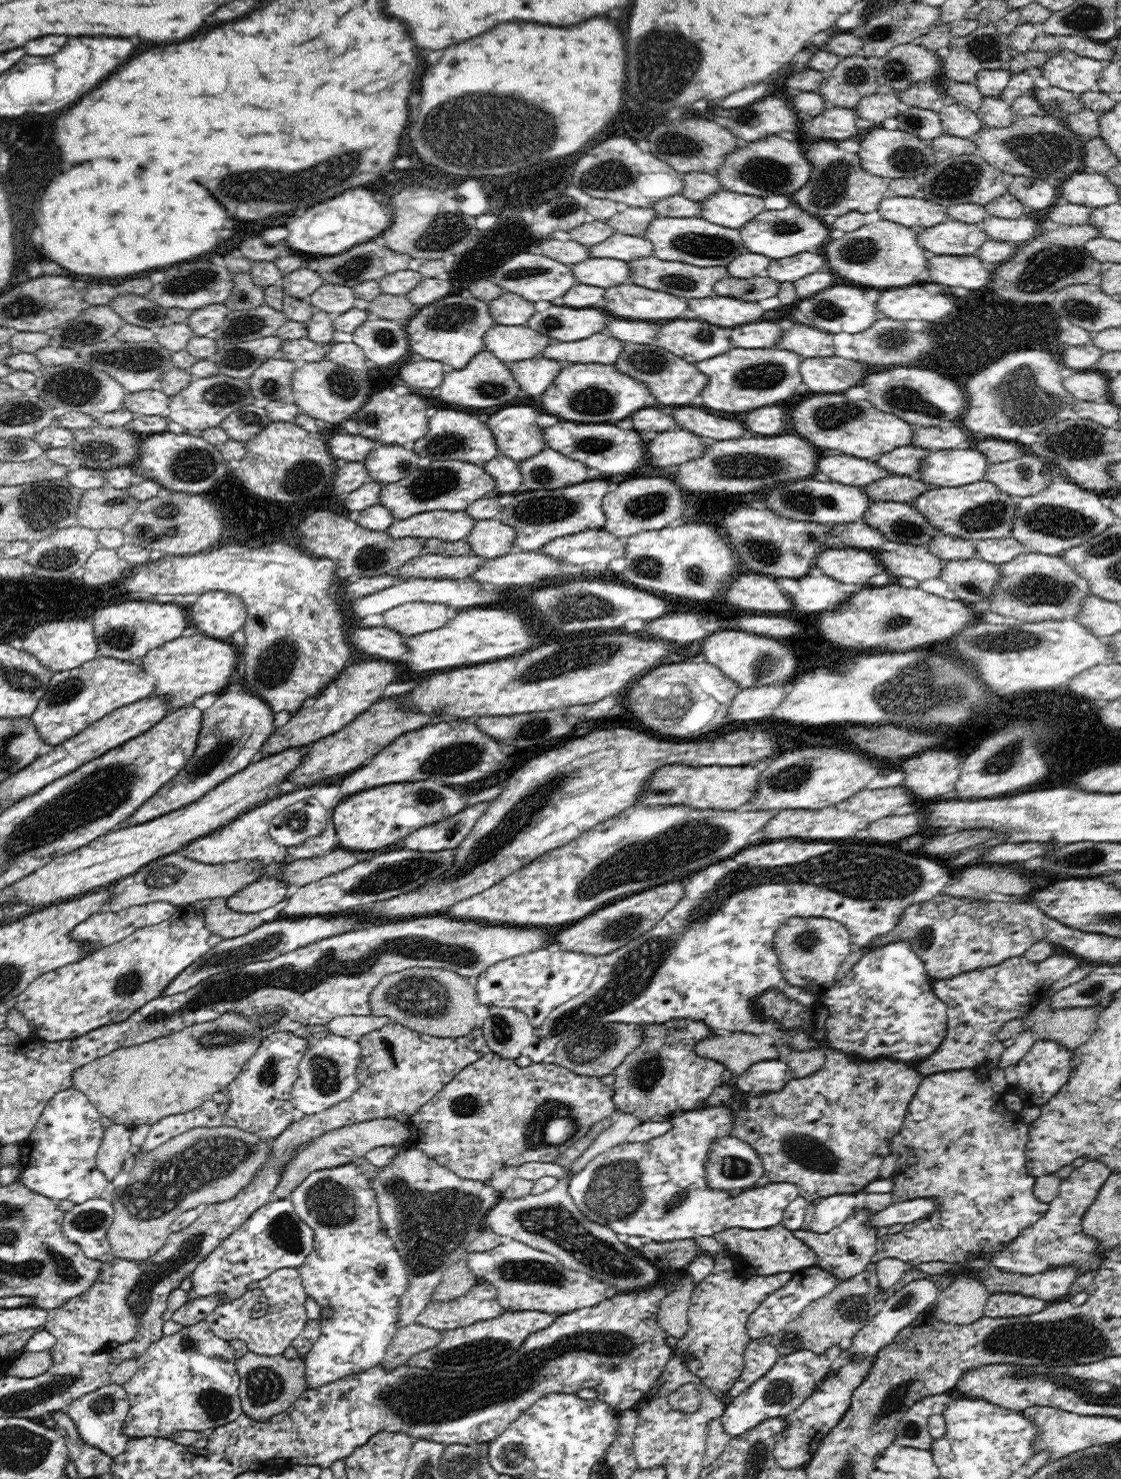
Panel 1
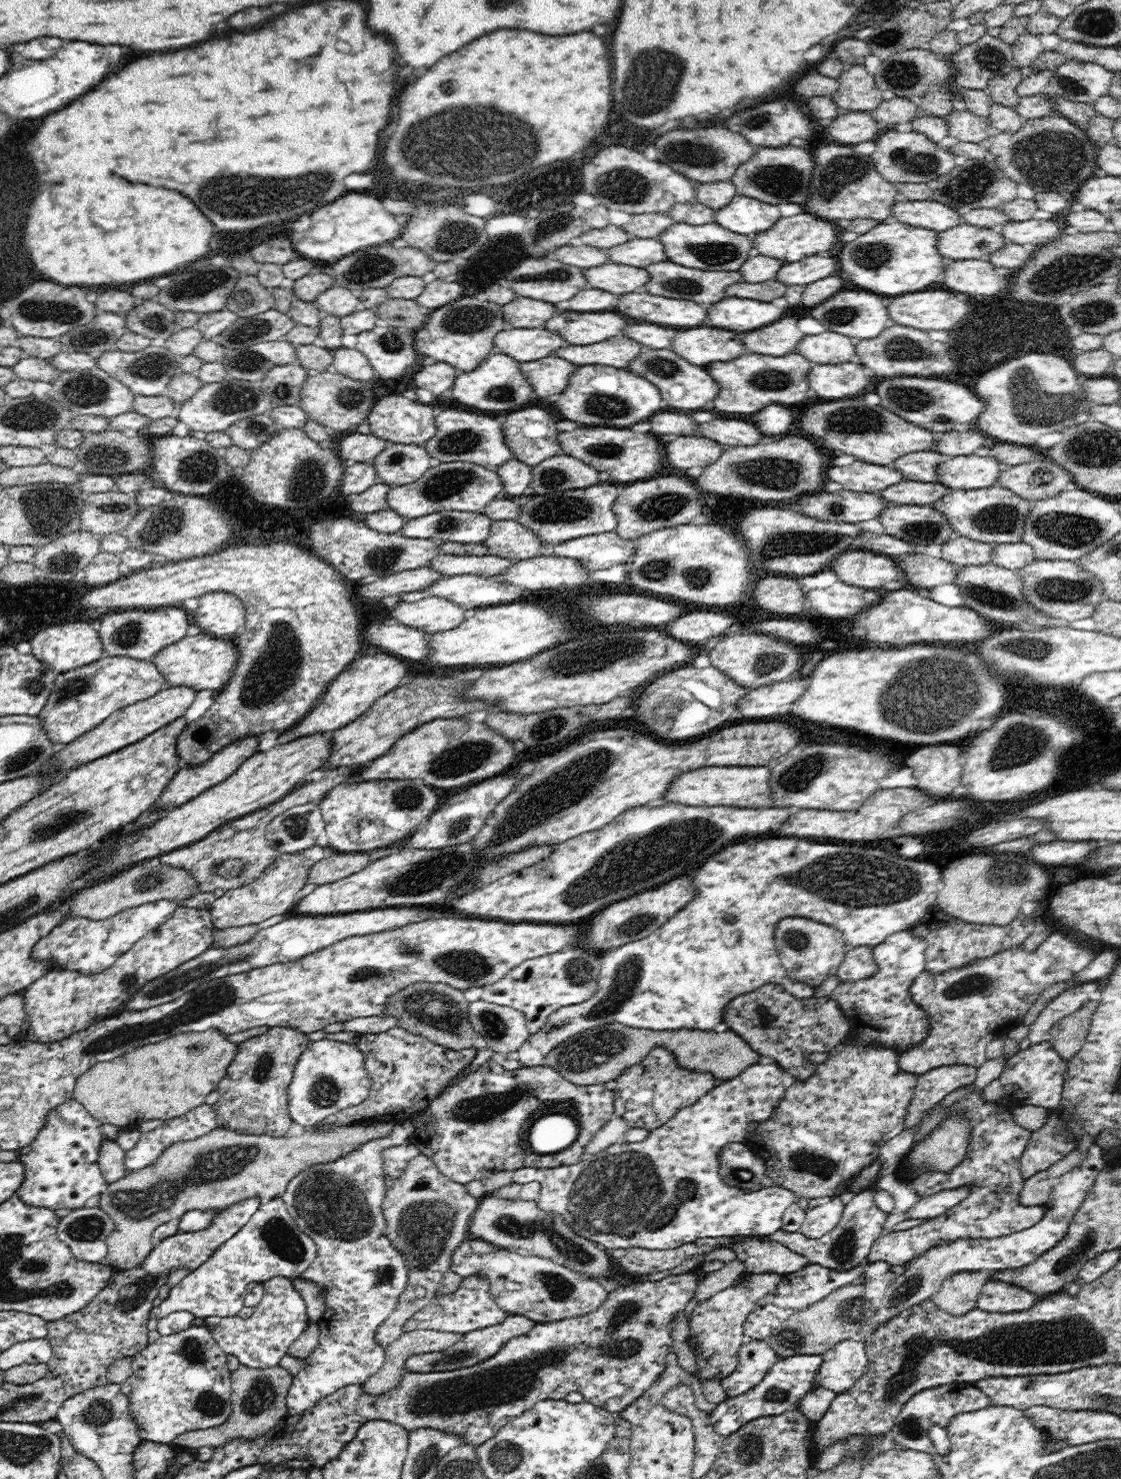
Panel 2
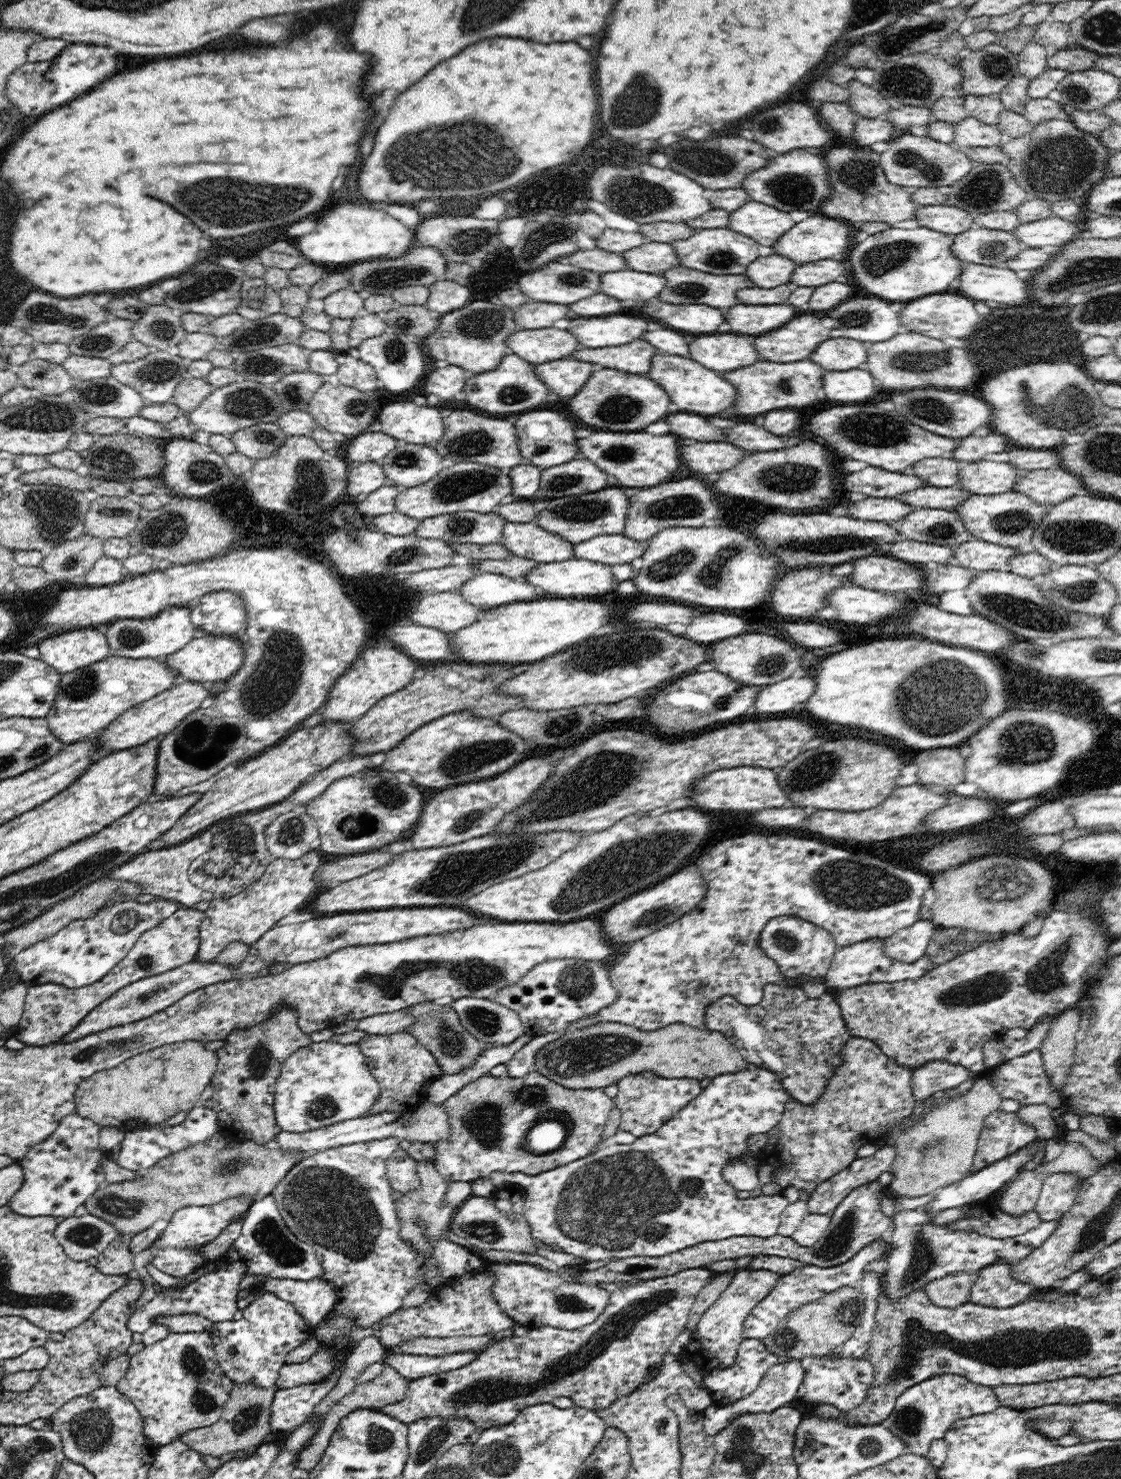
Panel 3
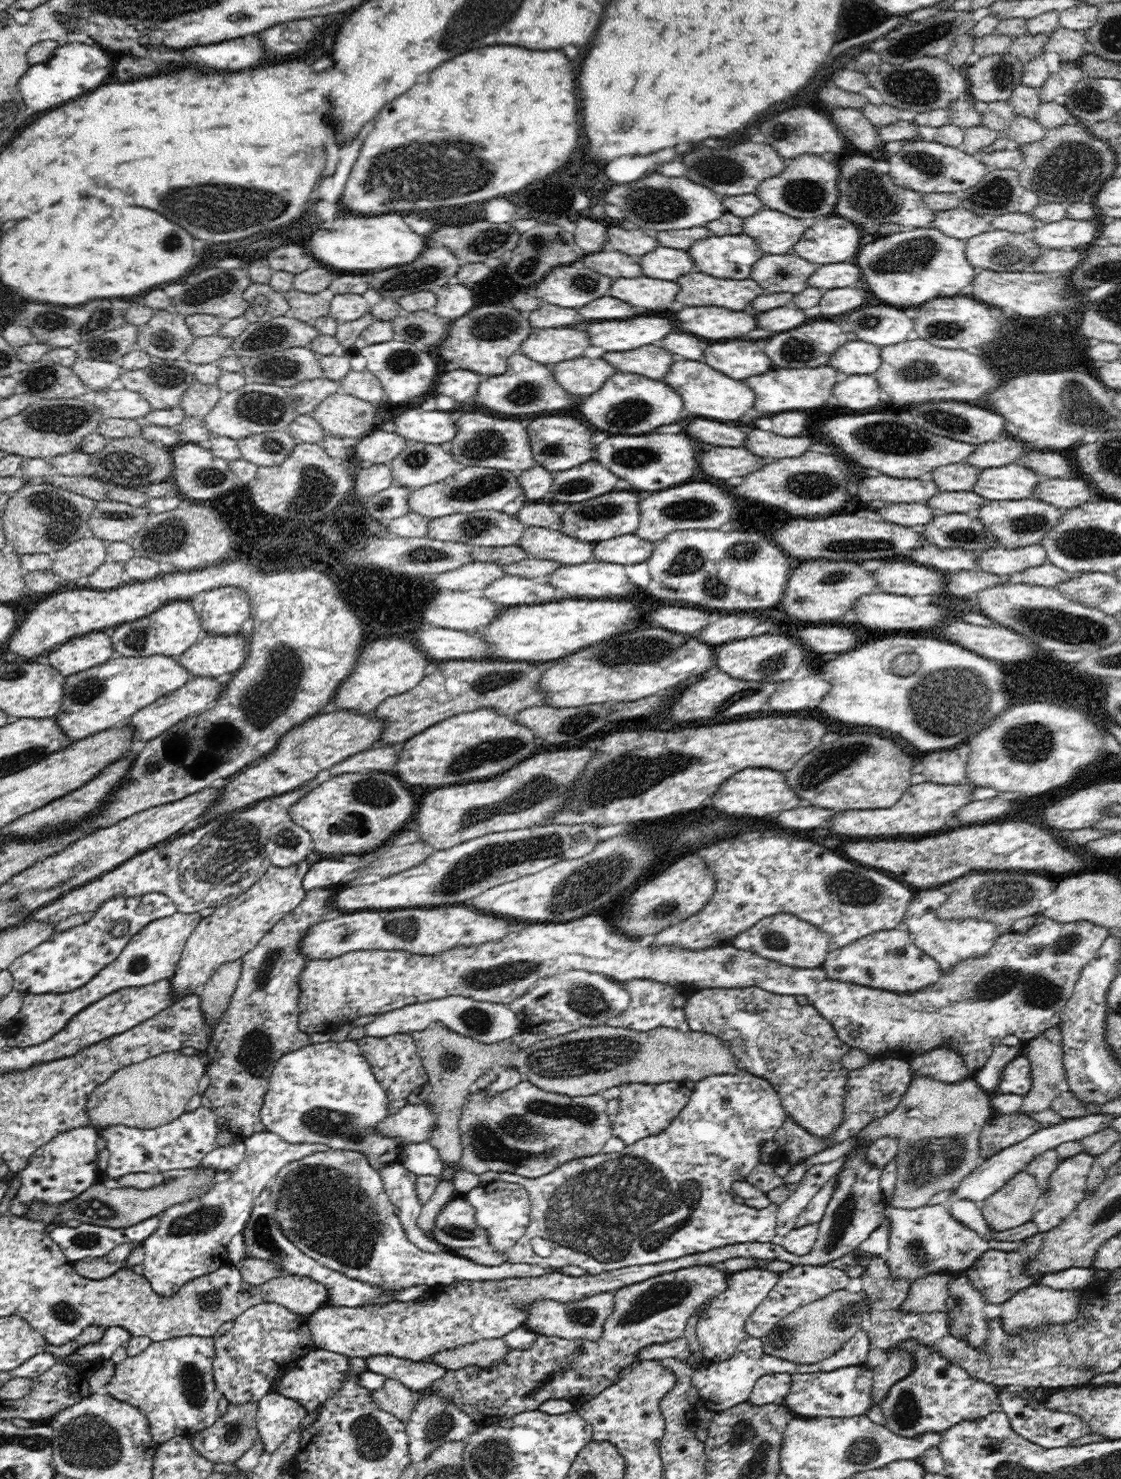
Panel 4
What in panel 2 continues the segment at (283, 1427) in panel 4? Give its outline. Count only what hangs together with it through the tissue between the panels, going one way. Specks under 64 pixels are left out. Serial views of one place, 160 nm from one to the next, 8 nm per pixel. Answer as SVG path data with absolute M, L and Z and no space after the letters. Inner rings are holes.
M409 1122L394 1125L388 1136L374 1138L359 1147L356 1146L354 1150L332 1162L308 1166L288 1182L286 1190L280 1196L296 1225L315 1242L316 1260L301 1277L325 1288L326 1303L320 1323L324 1332L319 1336L316 1350L305 1358L305 1367L292 1379L290 1390L286 1394L286 1416L302 1414L343 1386L362 1385L382 1368L386 1360L384 1350L374 1341L374 1334L399 1304L399 1296L405 1291L409 1279L409 1268L404 1256L385 1233L383 1200L386 1194L386 1174L383 1150L410 1145L413 1133Z

